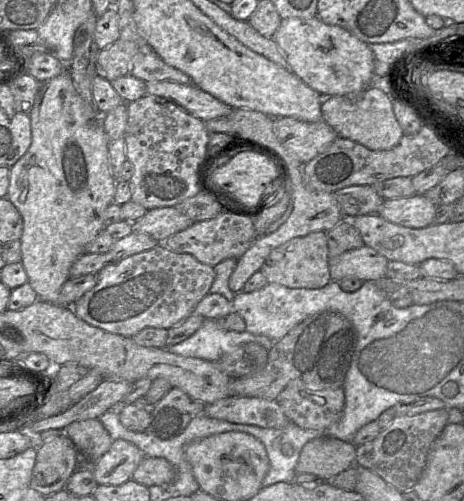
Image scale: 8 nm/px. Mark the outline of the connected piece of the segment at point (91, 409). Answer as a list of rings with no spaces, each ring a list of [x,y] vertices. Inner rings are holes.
[[[102,380],[95,389],[66,411],[28,424],[21,431],[38,436],[49,429],[62,430],[75,421],[99,418],[104,412],[122,404],[122,399],[131,387],[127,381]]]

